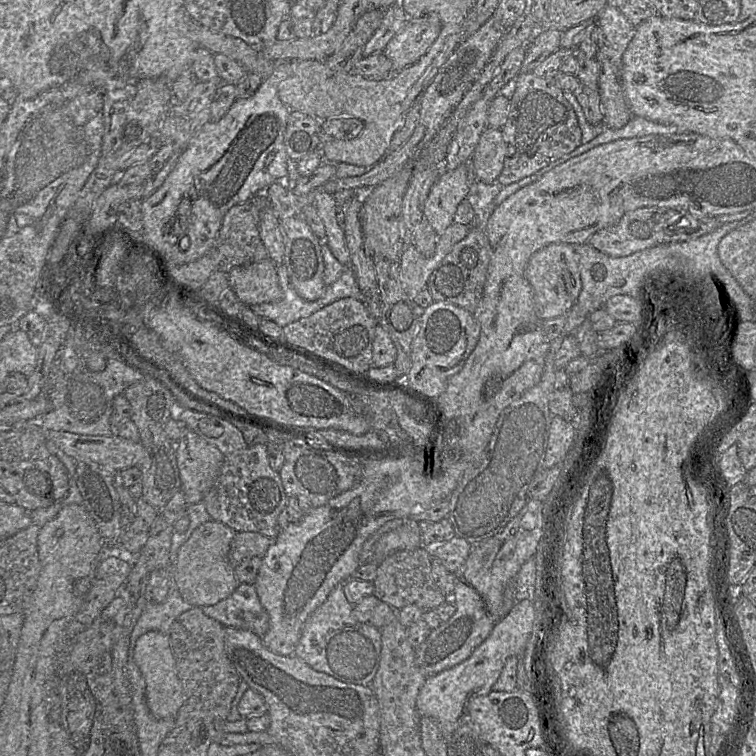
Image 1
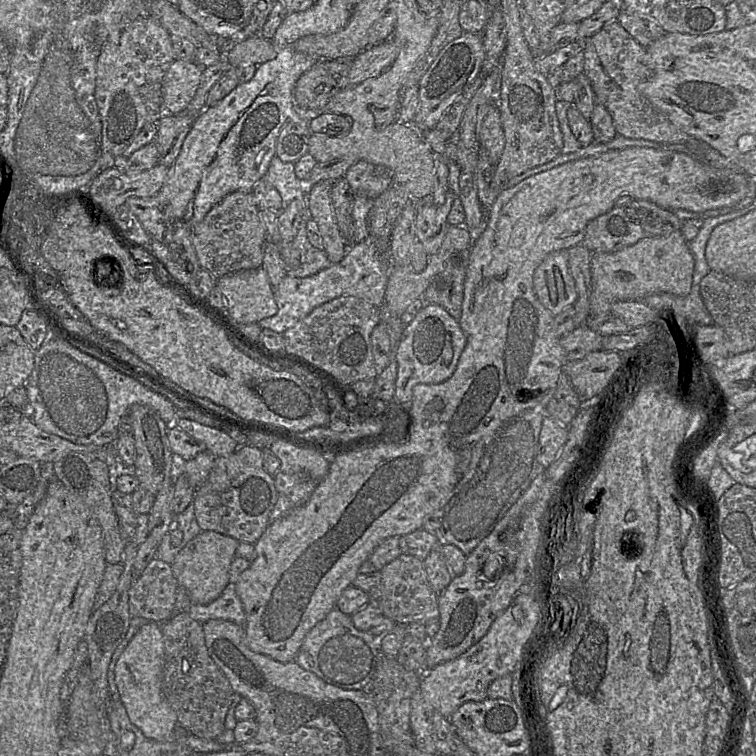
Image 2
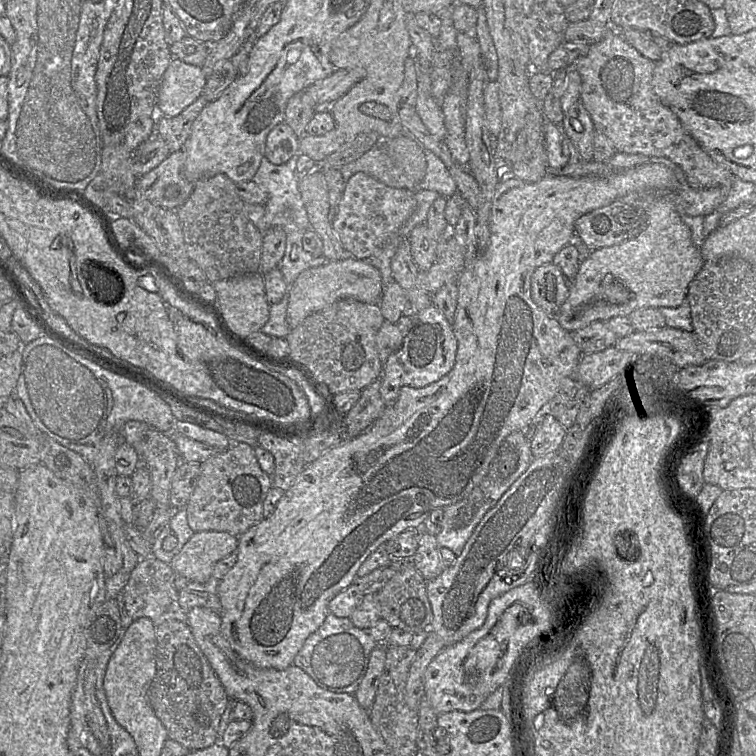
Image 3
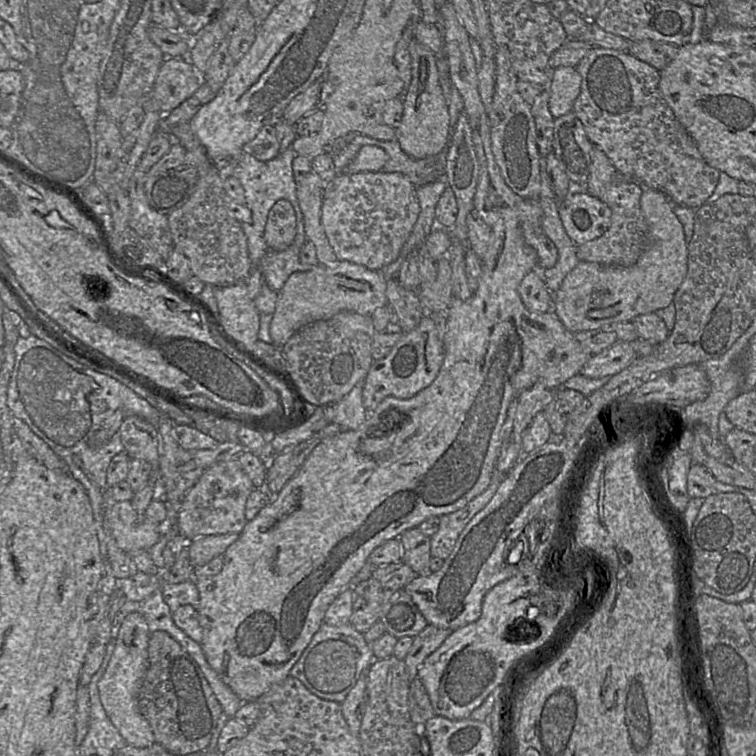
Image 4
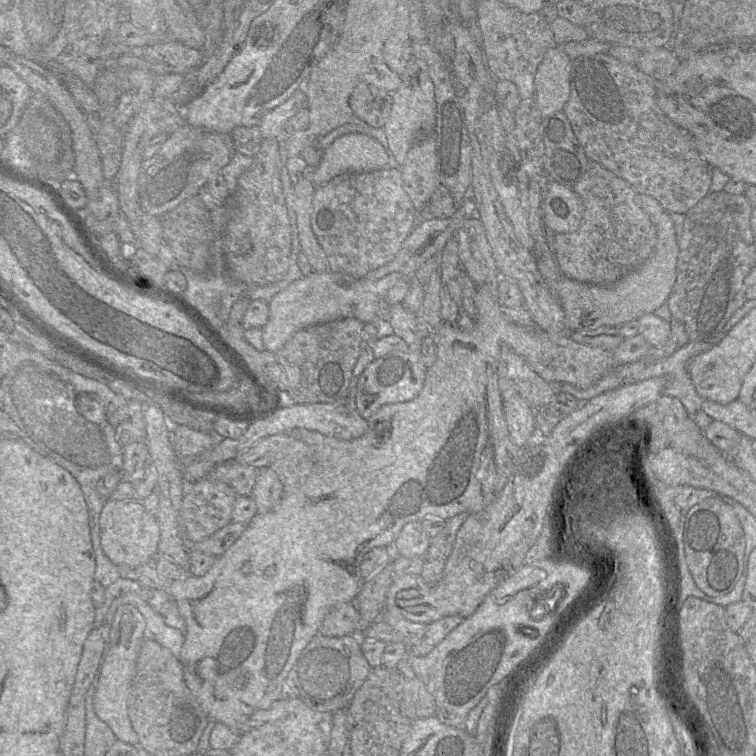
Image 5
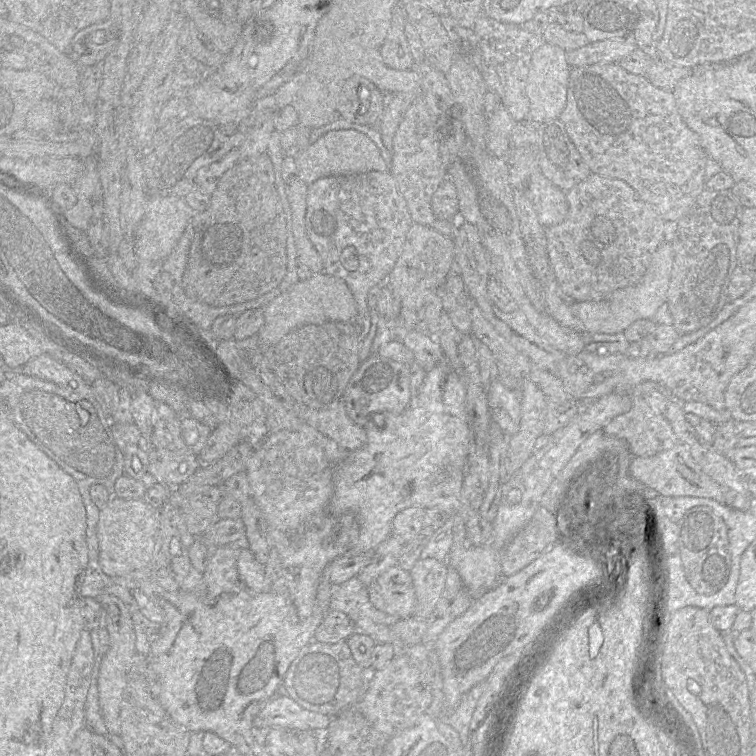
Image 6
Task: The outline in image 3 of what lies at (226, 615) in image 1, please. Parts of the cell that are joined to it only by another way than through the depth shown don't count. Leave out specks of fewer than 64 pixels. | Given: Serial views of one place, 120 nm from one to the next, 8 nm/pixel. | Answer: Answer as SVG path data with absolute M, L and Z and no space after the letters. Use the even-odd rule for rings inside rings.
M213 577L205 583L189 581L178 592L178 601L181 609L187 613L193 607L204 607L220 614L222 605L217 593L218 584L219 580Z

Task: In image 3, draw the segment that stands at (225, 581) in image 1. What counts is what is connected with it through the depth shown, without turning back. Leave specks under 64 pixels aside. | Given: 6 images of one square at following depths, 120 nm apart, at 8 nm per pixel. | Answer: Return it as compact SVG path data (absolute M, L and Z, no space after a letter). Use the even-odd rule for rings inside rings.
M196 532L173 557L173 571L190 582L205 583L212 577L218 561L235 553L238 537L227 532Z

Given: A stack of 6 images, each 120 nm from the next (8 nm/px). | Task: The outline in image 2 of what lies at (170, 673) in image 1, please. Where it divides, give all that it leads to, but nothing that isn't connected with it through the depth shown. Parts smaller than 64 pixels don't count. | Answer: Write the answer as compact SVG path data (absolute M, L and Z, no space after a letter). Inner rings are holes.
M149 622L139 628L117 661L115 683L130 722L145 737L158 742L169 741L178 725L177 714L162 692L163 669L164 640L161 624Z

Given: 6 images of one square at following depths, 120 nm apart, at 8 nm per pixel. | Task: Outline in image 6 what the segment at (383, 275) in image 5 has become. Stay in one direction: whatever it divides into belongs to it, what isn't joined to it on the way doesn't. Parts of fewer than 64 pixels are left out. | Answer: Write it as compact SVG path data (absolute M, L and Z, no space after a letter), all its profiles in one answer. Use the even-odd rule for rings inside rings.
M325 273L314 274L307 280L299 281L261 309L264 311L264 325L257 336L263 349L278 344L292 330L307 324L324 322L353 324L357 313L354 297L345 281Z

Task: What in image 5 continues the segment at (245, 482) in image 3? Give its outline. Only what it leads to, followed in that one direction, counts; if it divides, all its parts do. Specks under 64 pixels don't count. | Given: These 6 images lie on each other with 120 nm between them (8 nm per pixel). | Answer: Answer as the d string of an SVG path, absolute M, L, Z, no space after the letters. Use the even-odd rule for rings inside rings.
M205 477L196 482L186 482L180 510L180 526L193 542L200 542L232 522L231 515L238 495L226 483Z

